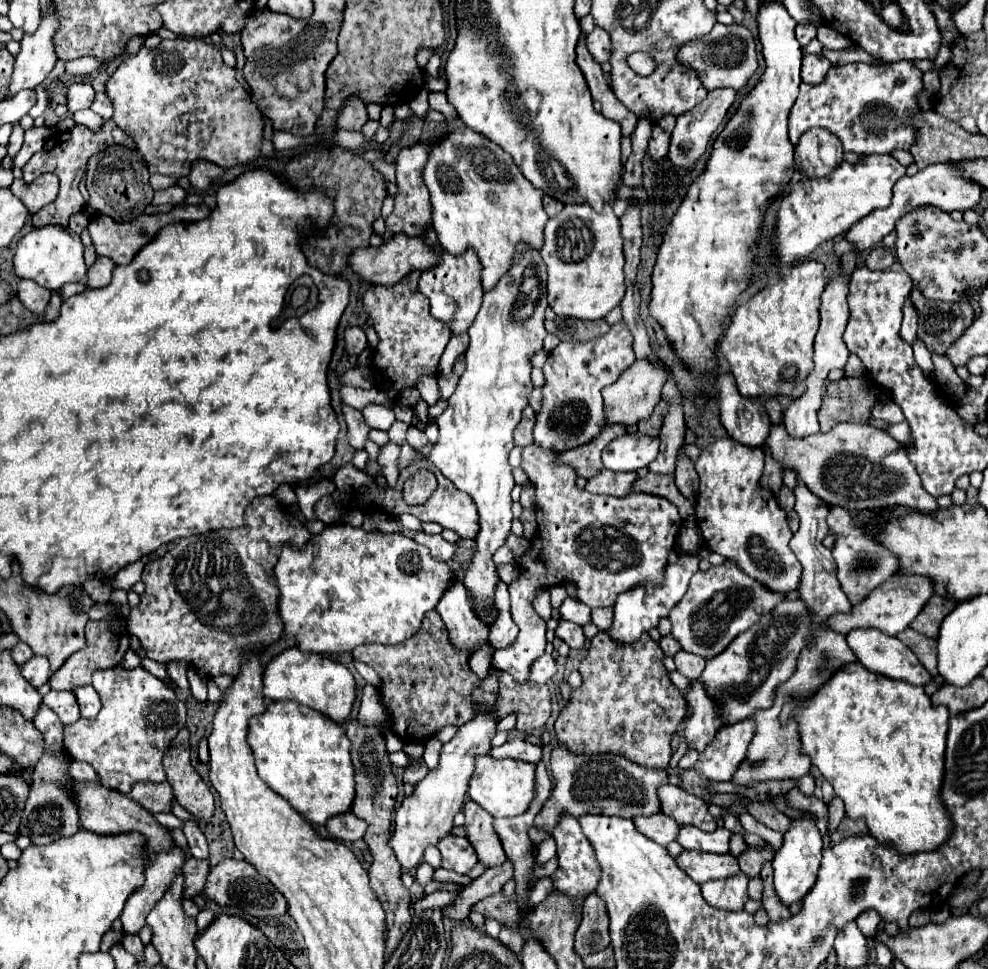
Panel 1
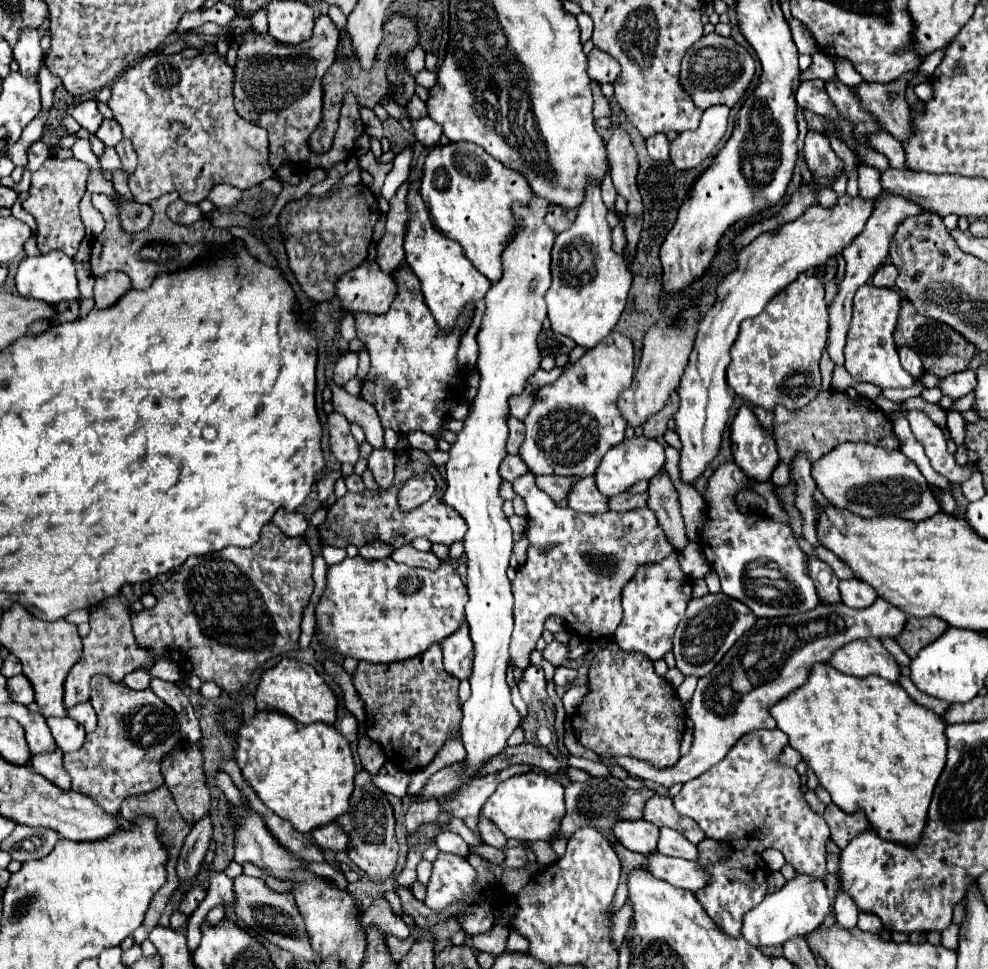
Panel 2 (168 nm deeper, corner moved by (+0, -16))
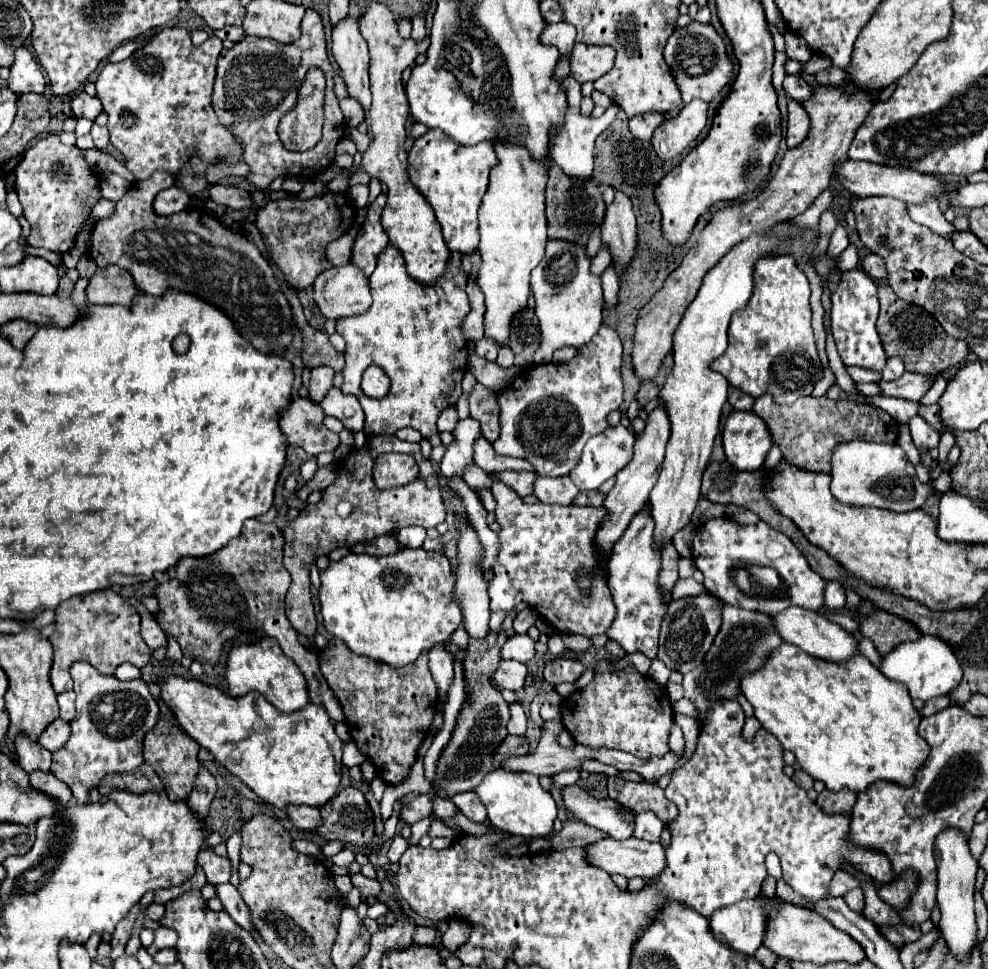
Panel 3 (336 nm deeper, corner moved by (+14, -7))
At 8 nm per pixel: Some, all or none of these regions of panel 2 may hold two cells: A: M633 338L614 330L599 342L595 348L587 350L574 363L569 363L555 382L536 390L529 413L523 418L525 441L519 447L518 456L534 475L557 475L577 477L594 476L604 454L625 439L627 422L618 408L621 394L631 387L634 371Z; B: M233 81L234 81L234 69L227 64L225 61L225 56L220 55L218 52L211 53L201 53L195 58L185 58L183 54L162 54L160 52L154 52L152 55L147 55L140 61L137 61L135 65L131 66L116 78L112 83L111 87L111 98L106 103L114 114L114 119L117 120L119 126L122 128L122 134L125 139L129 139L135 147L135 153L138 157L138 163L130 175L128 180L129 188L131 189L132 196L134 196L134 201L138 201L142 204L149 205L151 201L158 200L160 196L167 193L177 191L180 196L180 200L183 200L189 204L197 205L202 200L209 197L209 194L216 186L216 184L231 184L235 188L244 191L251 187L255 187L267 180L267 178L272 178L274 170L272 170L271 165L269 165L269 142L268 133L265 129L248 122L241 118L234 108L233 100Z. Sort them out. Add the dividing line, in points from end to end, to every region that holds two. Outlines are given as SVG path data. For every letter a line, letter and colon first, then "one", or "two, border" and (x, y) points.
A: one
B: one

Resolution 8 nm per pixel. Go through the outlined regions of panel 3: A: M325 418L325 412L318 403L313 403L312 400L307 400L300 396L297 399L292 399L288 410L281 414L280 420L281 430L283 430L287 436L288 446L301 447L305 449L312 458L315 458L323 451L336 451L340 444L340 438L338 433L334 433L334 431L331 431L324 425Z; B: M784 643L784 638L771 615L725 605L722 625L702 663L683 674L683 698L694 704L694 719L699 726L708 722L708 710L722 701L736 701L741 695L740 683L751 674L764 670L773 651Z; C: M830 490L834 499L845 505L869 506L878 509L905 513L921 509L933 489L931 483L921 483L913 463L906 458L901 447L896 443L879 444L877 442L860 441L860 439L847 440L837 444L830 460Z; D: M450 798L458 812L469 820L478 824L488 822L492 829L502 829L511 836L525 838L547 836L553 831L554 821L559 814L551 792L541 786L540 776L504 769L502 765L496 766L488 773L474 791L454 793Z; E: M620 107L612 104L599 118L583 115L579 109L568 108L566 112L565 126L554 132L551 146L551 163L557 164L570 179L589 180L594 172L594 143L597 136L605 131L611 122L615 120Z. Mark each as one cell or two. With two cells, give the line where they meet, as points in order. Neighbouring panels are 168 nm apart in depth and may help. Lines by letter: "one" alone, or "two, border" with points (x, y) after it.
A: one
B: one
C: one
D: two, border (474, 791), (485, 808), (488, 821)
E: one

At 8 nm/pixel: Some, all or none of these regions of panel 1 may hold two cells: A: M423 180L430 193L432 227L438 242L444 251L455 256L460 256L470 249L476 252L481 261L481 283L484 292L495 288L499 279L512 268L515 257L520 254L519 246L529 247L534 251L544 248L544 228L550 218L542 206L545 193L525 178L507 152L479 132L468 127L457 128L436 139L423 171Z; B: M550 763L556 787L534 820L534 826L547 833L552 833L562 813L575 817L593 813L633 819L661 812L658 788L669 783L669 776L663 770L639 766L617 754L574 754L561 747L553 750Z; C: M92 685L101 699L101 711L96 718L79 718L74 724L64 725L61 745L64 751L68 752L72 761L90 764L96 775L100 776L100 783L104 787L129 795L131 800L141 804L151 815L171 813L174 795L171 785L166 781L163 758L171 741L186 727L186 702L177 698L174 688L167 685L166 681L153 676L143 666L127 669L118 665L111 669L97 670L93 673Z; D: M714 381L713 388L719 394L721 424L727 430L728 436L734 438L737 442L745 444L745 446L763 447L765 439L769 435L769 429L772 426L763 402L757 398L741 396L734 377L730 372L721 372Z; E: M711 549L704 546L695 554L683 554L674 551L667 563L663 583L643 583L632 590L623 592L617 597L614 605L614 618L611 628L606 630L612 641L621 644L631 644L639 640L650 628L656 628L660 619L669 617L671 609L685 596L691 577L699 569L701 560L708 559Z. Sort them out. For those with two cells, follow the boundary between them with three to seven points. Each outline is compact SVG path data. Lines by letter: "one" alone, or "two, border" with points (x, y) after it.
A: one
B: one
C: two, border (165, 781), (139, 781), (130, 789), (128, 794)
D: one
E: one

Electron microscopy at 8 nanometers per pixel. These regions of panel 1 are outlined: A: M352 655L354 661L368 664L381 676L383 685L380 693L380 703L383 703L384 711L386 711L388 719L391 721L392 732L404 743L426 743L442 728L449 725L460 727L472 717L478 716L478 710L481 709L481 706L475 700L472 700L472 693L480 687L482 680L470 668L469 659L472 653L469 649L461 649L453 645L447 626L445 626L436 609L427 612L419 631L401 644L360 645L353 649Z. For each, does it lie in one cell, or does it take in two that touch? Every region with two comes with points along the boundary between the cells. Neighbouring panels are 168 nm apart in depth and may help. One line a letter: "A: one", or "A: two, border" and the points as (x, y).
A: one

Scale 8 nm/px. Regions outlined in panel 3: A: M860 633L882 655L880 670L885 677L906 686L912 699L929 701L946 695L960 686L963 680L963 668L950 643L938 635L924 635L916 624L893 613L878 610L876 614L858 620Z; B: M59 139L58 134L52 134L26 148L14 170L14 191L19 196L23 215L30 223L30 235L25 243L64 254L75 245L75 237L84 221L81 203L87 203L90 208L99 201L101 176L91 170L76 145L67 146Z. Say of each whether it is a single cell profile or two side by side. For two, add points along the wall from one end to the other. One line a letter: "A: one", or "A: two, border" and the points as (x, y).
A: two, border (922, 635), (913, 640), (904, 640), (882, 656)
B: one

